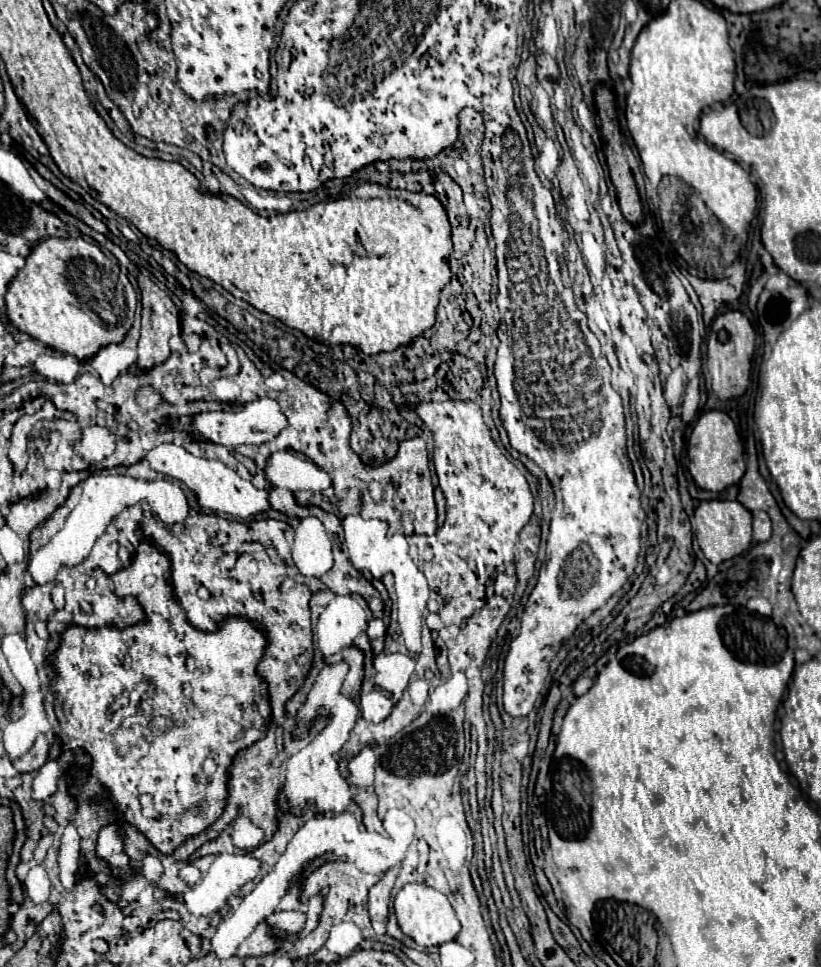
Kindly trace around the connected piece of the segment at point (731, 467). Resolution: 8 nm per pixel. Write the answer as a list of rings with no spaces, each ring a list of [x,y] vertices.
[[[706,411],[690,437],[688,447],[690,473],[698,487],[708,491],[722,491],[728,485],[740,483],[746,472],[744,443],[733,420],[722,411]]]

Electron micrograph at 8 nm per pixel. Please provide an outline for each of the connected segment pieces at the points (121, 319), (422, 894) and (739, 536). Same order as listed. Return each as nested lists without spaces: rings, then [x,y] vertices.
[[[46,237],[28,253],[26,265],[8,285],[4,301],[6,317],[18,331],[76,359],[88,359],[102,347],[124,341],[134,321],[136,293],[126,277],[120,279],[120,267],[108,259],[98,245],[88,243],[82,237]]]
[[[420,883],[404,885],[394,899],[394,909],[402,931],[408,937],[412,937],[420,947],[438,947],[446,941],[454,941],[460,933],[460,921],[448,897],[428,885],[420,885]]]
[[[702,501],[694,513],[694,521],[698,545],[714,565],[740,555],[752,541],[752,515],[740,501]]]

